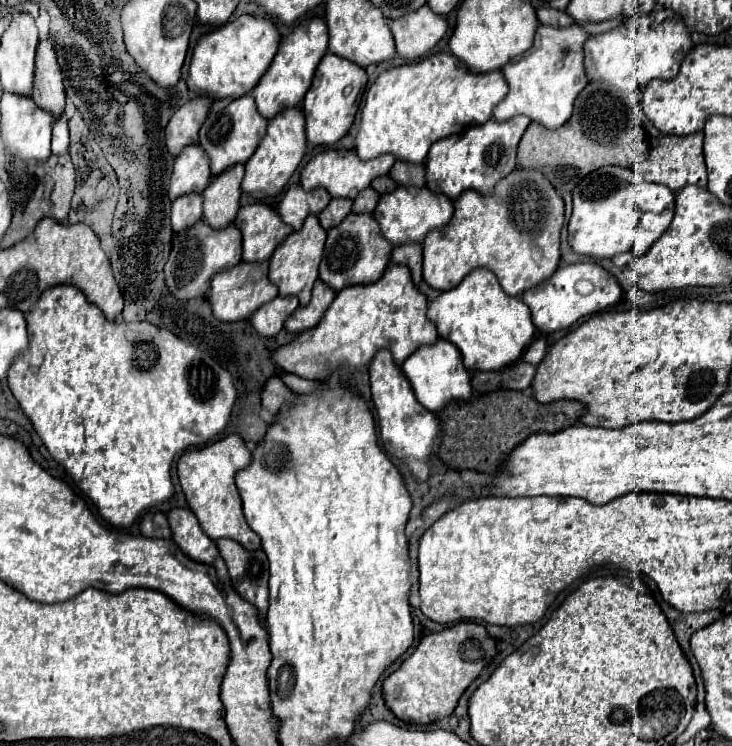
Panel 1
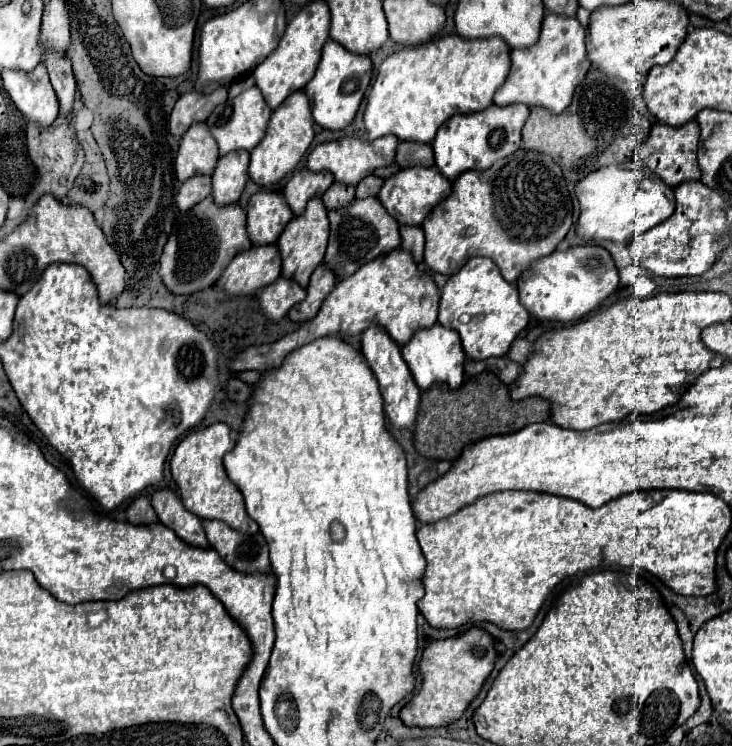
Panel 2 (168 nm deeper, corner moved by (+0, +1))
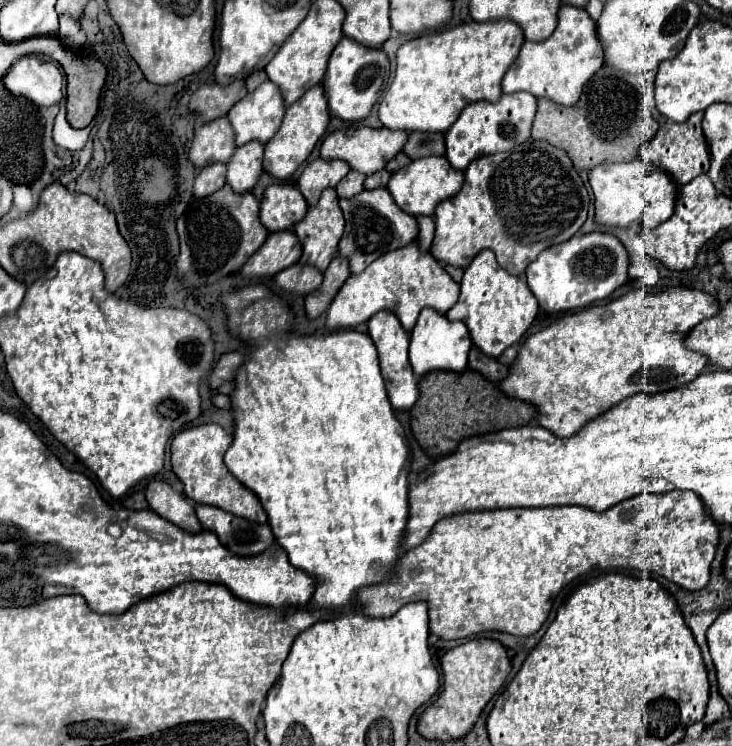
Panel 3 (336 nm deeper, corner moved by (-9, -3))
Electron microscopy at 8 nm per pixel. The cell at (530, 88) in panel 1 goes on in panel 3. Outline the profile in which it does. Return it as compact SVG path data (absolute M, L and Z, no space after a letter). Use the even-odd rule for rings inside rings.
M561 5L559 23L553 35L545 41L525 41L517 59L503 77L503 93L527 91L535 97L547 97L559 105L571 107L579 101L583 85L603 65L603 47L599 43L595 21L585 9L573 9L573 5Z

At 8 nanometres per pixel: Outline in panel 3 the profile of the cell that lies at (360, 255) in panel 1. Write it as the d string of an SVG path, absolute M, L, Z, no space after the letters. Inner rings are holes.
M387 187L383 189L363 189L357 197L341 199L341 209L345 215L345 233L339 243L339 255L349 257L351 273L361 273L369 263L387 251L409 245L417 237L417 219L401 213L393 201Z

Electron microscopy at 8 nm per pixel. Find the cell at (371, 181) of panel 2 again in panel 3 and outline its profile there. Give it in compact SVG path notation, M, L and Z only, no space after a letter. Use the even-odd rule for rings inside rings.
M381 169L381 173L373 173L365 179L365 189L377 189L377 187L385 187L389 181L391 173L387 169Z

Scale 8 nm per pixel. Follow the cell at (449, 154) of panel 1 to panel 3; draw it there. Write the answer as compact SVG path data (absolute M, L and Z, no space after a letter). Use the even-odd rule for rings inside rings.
M503 93L497 103L489 103L489 101L471 103L469 107L463 109L459 119L445 133L449 163L455 169L463 171L477 157L509 151L511 147L525 143L531 137L535 109L537 109L537 99L529 93L511 93L511 95Z

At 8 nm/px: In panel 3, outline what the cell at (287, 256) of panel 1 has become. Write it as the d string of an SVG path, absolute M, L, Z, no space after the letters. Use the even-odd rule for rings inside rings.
M325 189L319 203L309 207L307 215L295 225L295 233L303 245L301 263L315 265L325 271L343 235L343 213L335 189Z

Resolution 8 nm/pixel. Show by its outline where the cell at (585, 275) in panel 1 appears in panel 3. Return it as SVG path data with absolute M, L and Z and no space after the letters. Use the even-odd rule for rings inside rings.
M591 231L575 235L561 245L551 245L537 255L537 259L525 269L529 289L539 301L539 307L547 313L581 311L595 301L607 299L617 287L627 281L629 255L623 243L611 233Z

